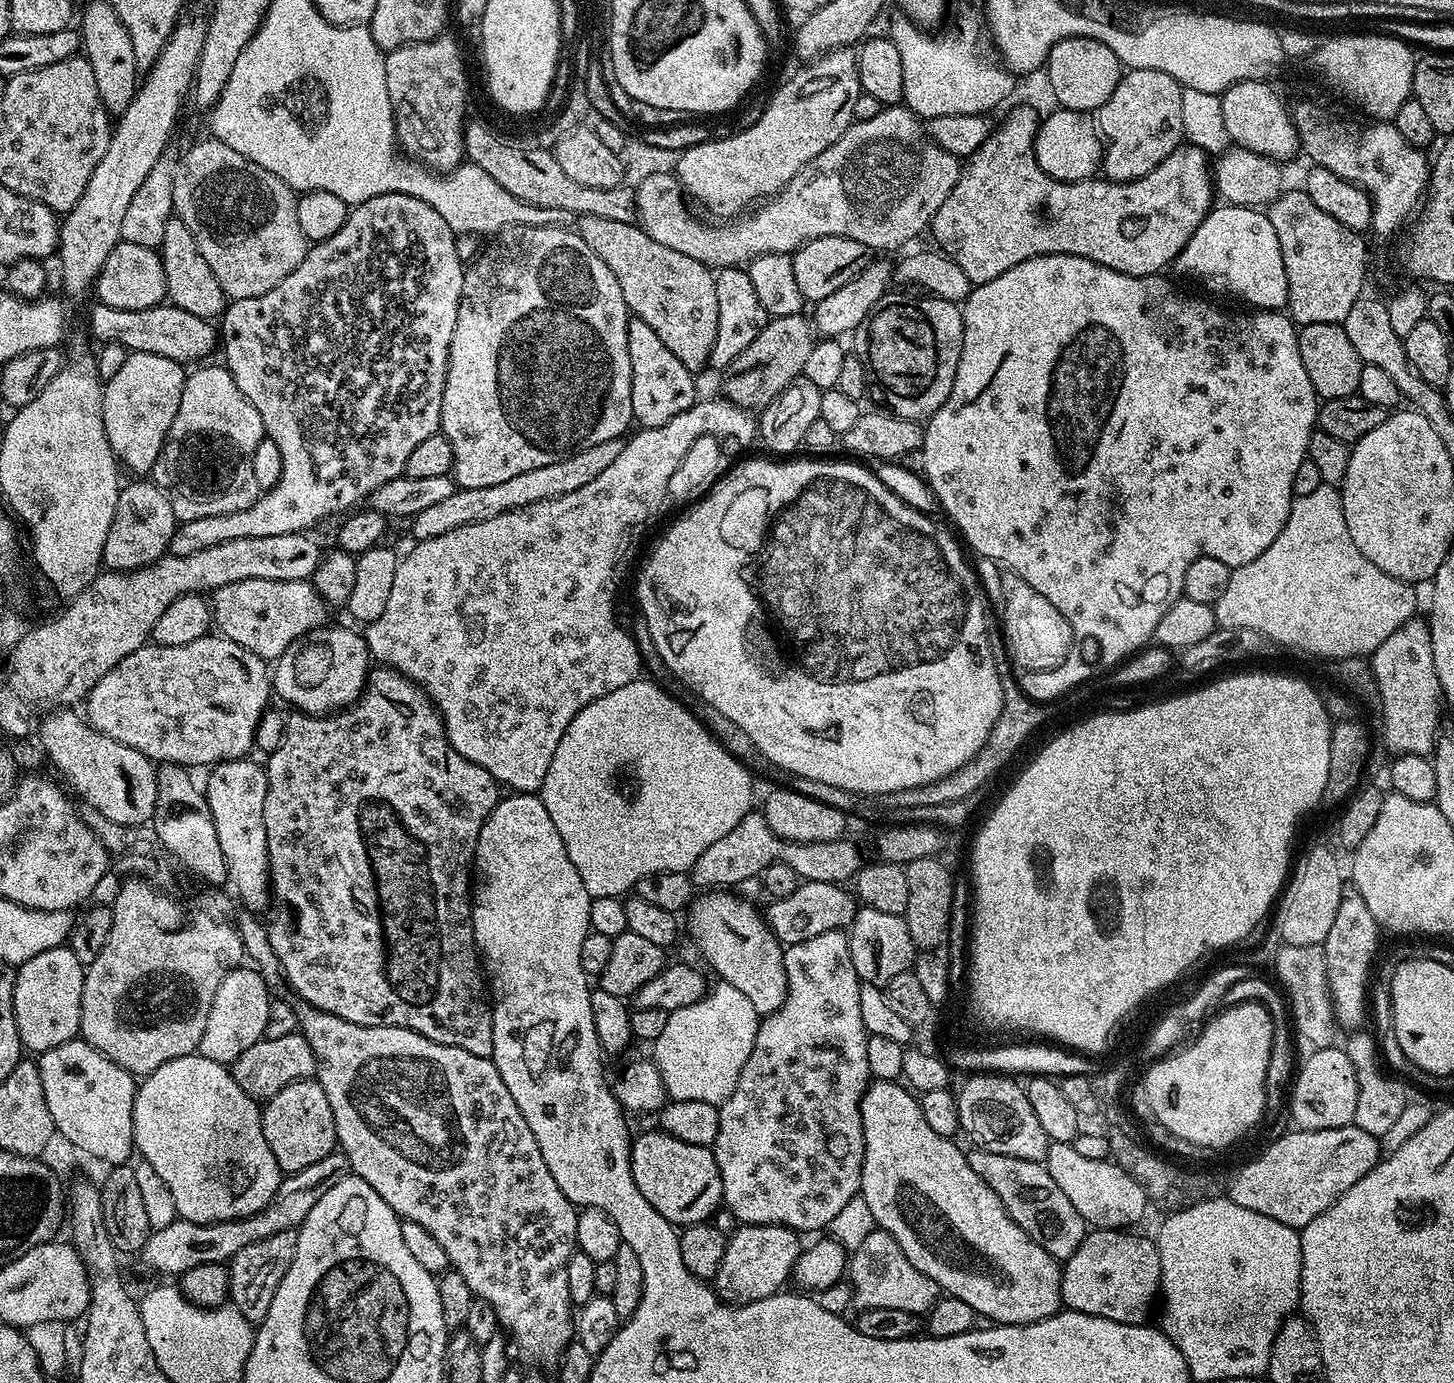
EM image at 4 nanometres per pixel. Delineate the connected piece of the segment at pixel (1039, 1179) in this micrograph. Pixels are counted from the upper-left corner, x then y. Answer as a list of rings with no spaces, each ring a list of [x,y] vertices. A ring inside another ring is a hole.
[[[973,1147],[967,1153],[970,1170],[998,1194],[1006,1214],[1028,1237],[1038,1242],[1055,1260],[1061,1262],[1072,1257],[1074,1250],[1083,1242],[1086,1235],[1086,1223],[1075,1210],[1070,1199],[1066,1198],[1058,1183],[1050,1176],[1045,1165],[1039,1160],[1023,1160],[1010,1158],[1006,1154],[994,1154],[985,1148]],[[972,1151],[972,1152],[971,1152]]]

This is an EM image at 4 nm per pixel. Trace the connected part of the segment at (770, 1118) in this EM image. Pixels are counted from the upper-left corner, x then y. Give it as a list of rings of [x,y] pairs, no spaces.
[[[834,929],[804,942],[787,945],[784,948],[784,965],[788,983],[786,998],[778,1011],[761,1019],[758,1034],[754,1038],[754,1050],[750,1050],[750,1058],[746,1058],[742,1074],[738,1074],[738,1086],[734,1086],[734,1094],[730,1094],[730,1098],[726,1098],[726,1102],[719,1105],[718,1134],[710,1147],[718,1162],[718,1174],[722,1174],[723,1207],[733,1212],[737,1222],[777,1224],[792,1228],[798,1234],[805,1234],[804,1232],[816,1232],[819,1228],[827,1229],[834,1222],[834,1218],[845,1209],[846,1204],[860,1195],[864,1165],[864,1131],[860,1103],[870,1083],[866,1062],[866,1042],[869,1035],[862,1026],[862,1014],[858,1011],[858,990],[862,982],[854,970],[854,962],[850,962],[847,931]]]

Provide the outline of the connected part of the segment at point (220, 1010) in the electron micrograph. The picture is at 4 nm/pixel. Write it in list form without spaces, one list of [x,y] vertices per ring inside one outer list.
[[[241,966],[226,973],[222,978],[222,986],[218,986],[218,994],[214,994],[210,1018],[206,1018],[206,1030],[202,1030],[199,1055],[231,1066],[244,1050],[250,1050],[254,1042],[264,1039],[266,1018],[270,1018],[272,999],[270,989],[255,968]]]

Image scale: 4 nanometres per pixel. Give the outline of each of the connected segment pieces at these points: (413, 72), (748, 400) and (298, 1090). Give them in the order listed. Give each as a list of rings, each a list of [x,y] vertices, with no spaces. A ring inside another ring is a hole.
[[[441,34],[426,42],[404,44],[391,49],[385,55],[386,90],[390,94],[392,113],[396,119],[396,139],[403,155],[419,160],[426,168],[447,174],[465,159],[464,154],[464,103],[468,100],[468,76],[464,73],[464,56],[460,48],[448,37]]]
[[[804,314],[771,317],[758,338],[754,338],[754,342],[750,342],[750,346],[746,346],[746,350],[742,350],[742,354],[738,354],[734,362],[730,362],[725,375],[729,376],[724,380],[723,399],[739,408],[762,410],[770,402],[774,402],[774,398],[778,398],[778,394],[782,394],[782,390],[786,390],[790,382],[798,379],[804,371],[806,357],[810,355],[814,343],[814,328],[809,317],[808,320],[806,317]]]
[[[315,1079],[296,1080],[278,1090],[263,1105],[260,1121],[266,1146],[270,1146],[270,1154],[274,1154],[281,1173],[306,1170],[306,1166],[314,1166],[314,1162],[322,1162],[322,1158],[337,1151],[334,1110],[330,1110],[326,1090]]]

